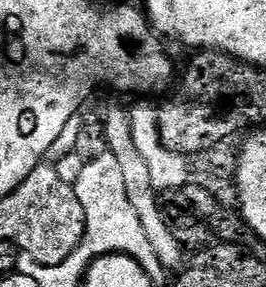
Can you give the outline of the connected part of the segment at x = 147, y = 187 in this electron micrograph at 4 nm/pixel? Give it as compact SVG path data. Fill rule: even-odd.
M118 106L112 107L107 112L106 118L104 117L102 127L106 133L109 153L116 156L124 175L124 185L128 188L128 200L132 200L132 208L136 208L136 216L140 216L140 228L144 228L149 253L154 253L168 269L177 271L183 265L184 251L170 230L168 218L162 215L162 210L158 207L159 191L154 189L152 176L148 176L148 168L144 164L144 160L140 160L140 152L136 152L136 140L132 140L129 113Z

